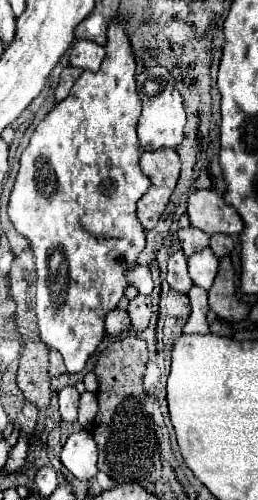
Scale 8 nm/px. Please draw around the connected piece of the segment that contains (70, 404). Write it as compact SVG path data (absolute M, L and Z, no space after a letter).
M66 386L58 392L58 404L60 404L60 414L62 414L64 422L76 422L78 400L80 400L80 392L72 386Z

